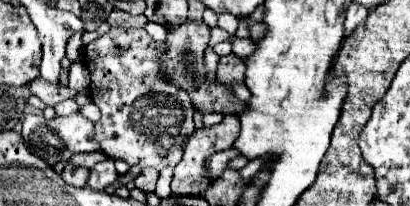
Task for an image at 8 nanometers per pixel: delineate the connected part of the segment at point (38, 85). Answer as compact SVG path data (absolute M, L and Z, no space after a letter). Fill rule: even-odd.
M41 76L34 79L30 84L32 94L51 107L59 103L59 96L62 96L62 100L66 100L66 98L76 98L76 94L74 94L72 90L68 90L68 87L62 84L54 85L44 80Z

